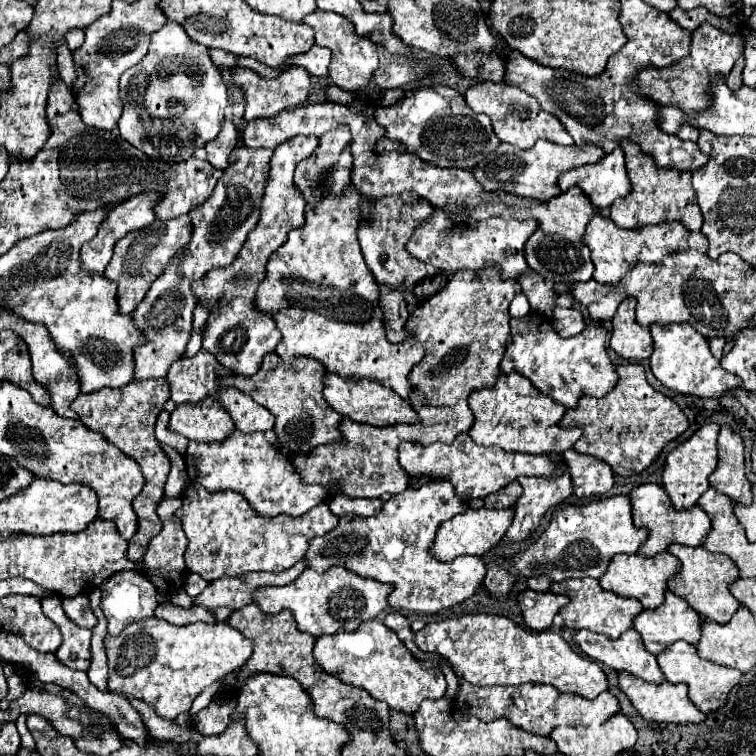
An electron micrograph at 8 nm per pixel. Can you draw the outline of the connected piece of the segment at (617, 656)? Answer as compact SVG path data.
M635 629L625 631L619 639L611 639L607 635L599 635L591 631L579 631L575 635L575 641L579 643L585 655L605 663L615 671L627 671L649 683L665 681L657 657L643 647L641 635Z

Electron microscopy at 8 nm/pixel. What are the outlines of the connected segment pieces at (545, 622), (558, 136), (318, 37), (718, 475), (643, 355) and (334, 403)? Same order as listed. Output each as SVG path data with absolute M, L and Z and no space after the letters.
M527 589L519 593L517 601L523 611L525 625L531 627L533 631L547 631L559 609L569 603L569 597L555 593L537 593Z
M475 83L465 93L465 99L467 99L467 105L475 113L489 115L493 129L503 143L511 143L519 149L531 149L537 139L547 139L547 141L553 141L559 145L573 145L571 135L565 131L565 127L559 123L559 119L555 115L543 111L539 107L539 103L535 103L535 99L531 99L525 91L507 87L505 83Z
M317 9L315 13L307 15L307 19L303 19L303 23L315 31L315 43L317 45L329 47L333 51L333 59L329 63L329 79L343 91L365 89L369 85L373 71L379 67L377 45L371 43L371 39L363 39L363 37L355 35L351 21L343 19L337 13L323 13Z
M727 425L719 433L719 465L711 473L709 483L719 493L731 497L735 503L751 505L751 483L745 477L745 457L743 457L743 439L735 435Z
M625 299L615 317L613 317L613 335L611 335L611 349L619 357L627 359L647 359L653 351L653 339L647 327L641 327L635 321L635 299Z
M327 373L327 387L323 391L327 403L343 417L349 417L355 423L367 423L375 427L387 427L397 423L417 423L419 415L407 401L399 399L389 387L383 387L379 383L363 381L363 383L351 383L349 379L339 379L339 375Z

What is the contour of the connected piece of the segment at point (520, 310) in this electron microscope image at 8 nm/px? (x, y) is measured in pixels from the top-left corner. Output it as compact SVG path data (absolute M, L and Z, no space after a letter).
M517 295L513 301L511 301L511 315L513 317L523 317L523 315L527 315L529 313L529 301L523 297L523 295Z

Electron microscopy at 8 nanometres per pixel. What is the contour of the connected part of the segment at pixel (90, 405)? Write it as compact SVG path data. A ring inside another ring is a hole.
M145 379L145 381L133 381L127 387L119 387L119 389L103 389L103 391L95 391L91 395L79 395L71 405L71 409L79 415L79 419L87 427L103 433L107 437L107 441L111 441L113 445L119 445L119 449L127 457L141 463L147 483L133 501L133 509L139 517L139 529L133 535L133 539L129 541L127 557L131 561L143 559L149 539L153 539L163 527L159 515L155 513L155 507L163 499L163 489L165 489L165 481L167 481L171 463L169 463L167 453L161 449L161 443L155 437L155 421L157 421L157 415L163 411L163 405L169 397L171 397L171 393L169 393L167 379Z

